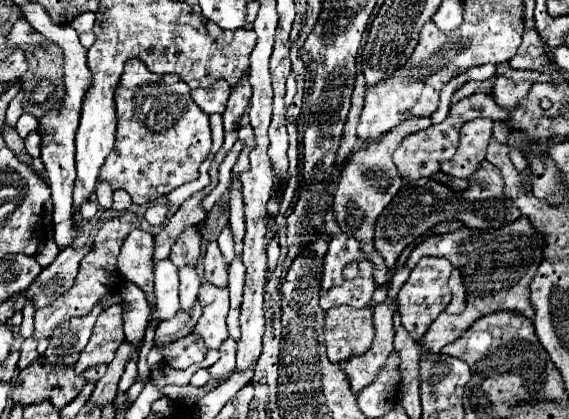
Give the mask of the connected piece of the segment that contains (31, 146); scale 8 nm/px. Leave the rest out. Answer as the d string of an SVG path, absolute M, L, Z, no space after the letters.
M31 132L31 134L27 136L27 140L25 140L25 146L27 146L27 154L29 154L31 158L39 158L39 154L41 154L41 150L39 150L39 146L41 146L41 136L39 136L37 132Z

